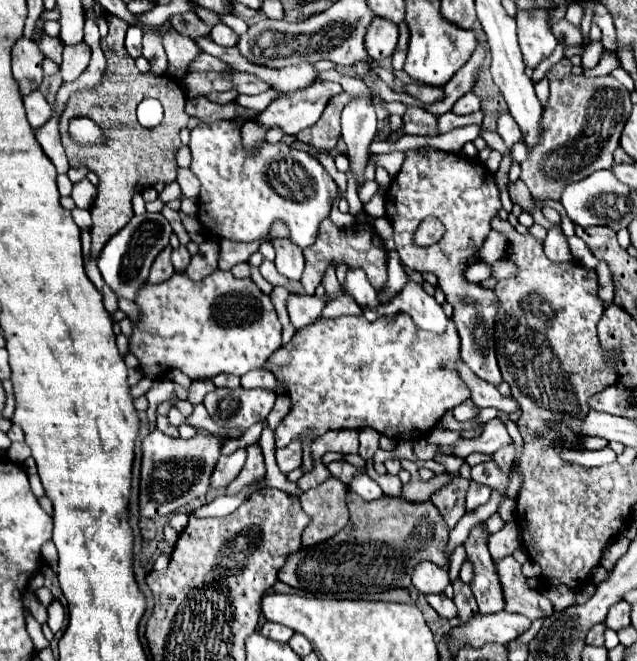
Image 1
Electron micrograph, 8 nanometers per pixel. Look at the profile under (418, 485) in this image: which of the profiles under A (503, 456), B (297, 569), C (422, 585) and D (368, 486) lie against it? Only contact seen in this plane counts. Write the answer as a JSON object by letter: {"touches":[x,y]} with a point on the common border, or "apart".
{"A":"apart","B":{"touches":[414,500]},"C":"apart","D":"apart"}

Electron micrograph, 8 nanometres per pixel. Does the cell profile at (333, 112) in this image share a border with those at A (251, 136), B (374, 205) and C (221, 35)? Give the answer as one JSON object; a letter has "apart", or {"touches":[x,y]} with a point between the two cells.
{"A":"apart","B":"apart","C":"apart"}

